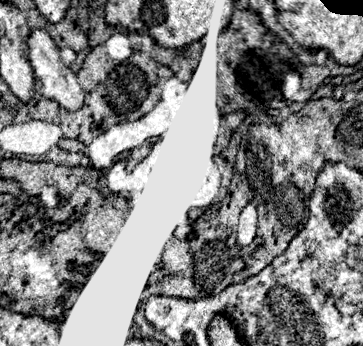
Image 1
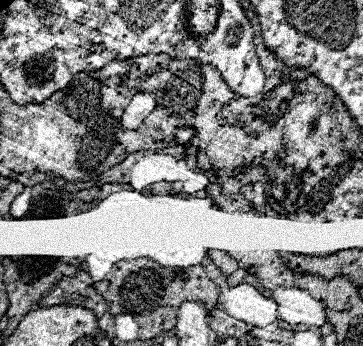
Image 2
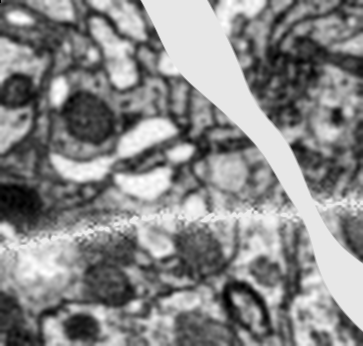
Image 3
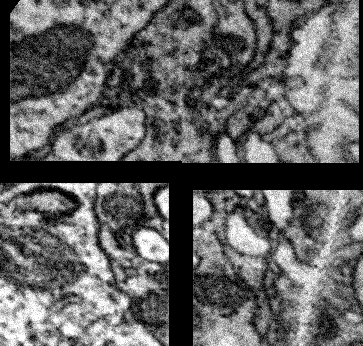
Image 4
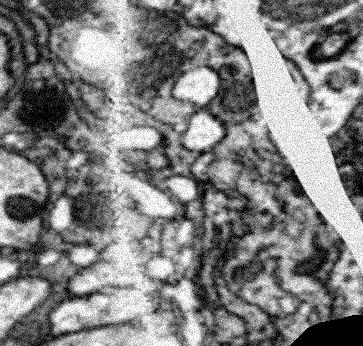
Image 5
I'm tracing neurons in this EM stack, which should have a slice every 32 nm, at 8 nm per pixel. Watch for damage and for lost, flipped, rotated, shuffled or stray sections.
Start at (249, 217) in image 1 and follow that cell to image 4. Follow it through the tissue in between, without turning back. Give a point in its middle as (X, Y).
(149, 243)

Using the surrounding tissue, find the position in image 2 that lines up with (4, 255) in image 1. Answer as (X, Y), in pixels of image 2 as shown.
(319, 160)

